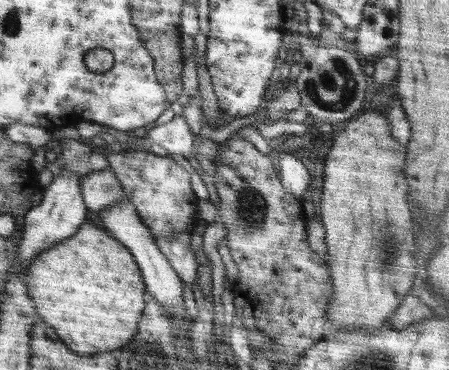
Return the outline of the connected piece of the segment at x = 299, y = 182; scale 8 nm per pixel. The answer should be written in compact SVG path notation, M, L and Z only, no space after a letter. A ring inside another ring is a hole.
M276 151L275 155L278 157L284 190L299 200L310 184L309 170L292 152Z

